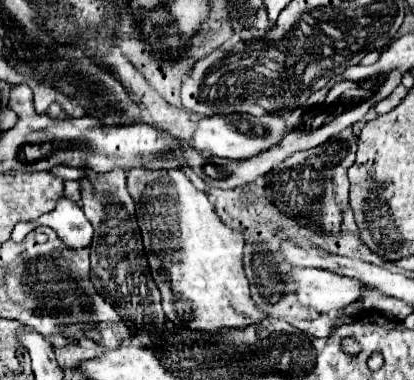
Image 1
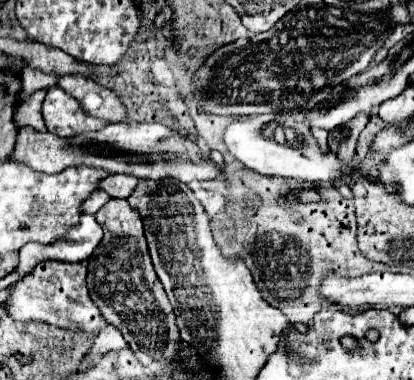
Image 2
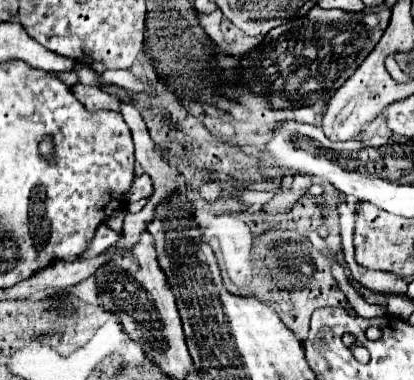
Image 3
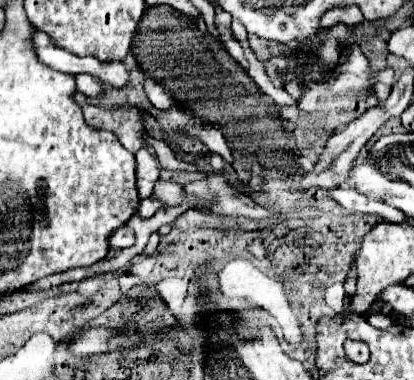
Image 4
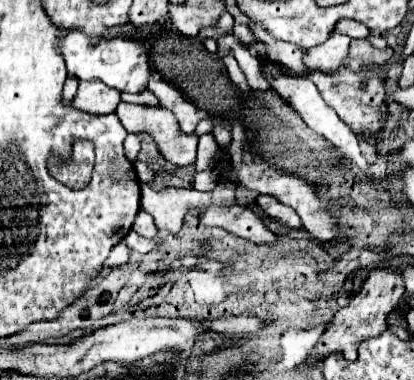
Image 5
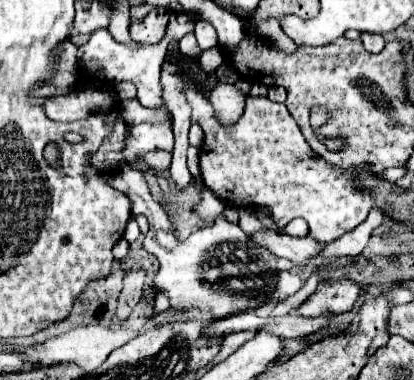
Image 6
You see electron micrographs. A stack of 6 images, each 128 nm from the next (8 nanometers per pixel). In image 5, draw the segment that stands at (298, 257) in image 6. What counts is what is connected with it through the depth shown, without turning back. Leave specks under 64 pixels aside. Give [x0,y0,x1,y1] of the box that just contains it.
[202,184,278,244]

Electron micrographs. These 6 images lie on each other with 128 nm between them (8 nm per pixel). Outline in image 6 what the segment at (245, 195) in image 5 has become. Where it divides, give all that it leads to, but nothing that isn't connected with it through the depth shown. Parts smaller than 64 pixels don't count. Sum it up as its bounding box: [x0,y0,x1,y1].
[240,208,266,234]

